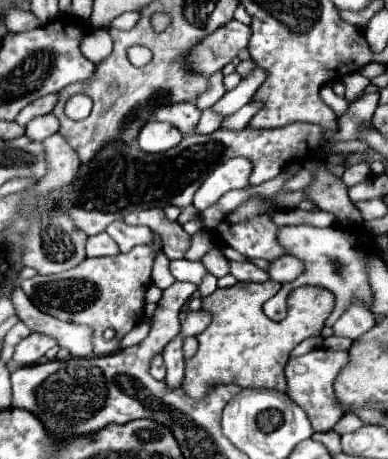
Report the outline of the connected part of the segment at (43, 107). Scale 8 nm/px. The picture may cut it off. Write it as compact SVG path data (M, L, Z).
M48 94L48 96L42 96L42 98L30 102L26 108L20 110L20 114L16 116L16 122L18 122L20 126L26 126L32 118L50 114L52 108L54 108L54 102L56 102L56 94Z

